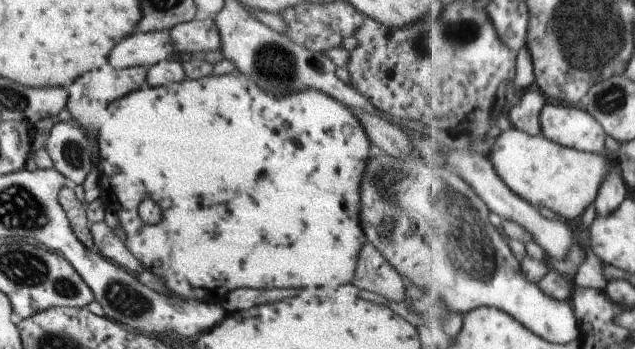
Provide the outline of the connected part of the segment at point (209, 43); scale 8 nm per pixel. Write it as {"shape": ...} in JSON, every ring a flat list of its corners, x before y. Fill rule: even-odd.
{"shape":[[191,20,179,23,170,31,171,44,177,52,207,52,220,48,220,32,216,20]]}

